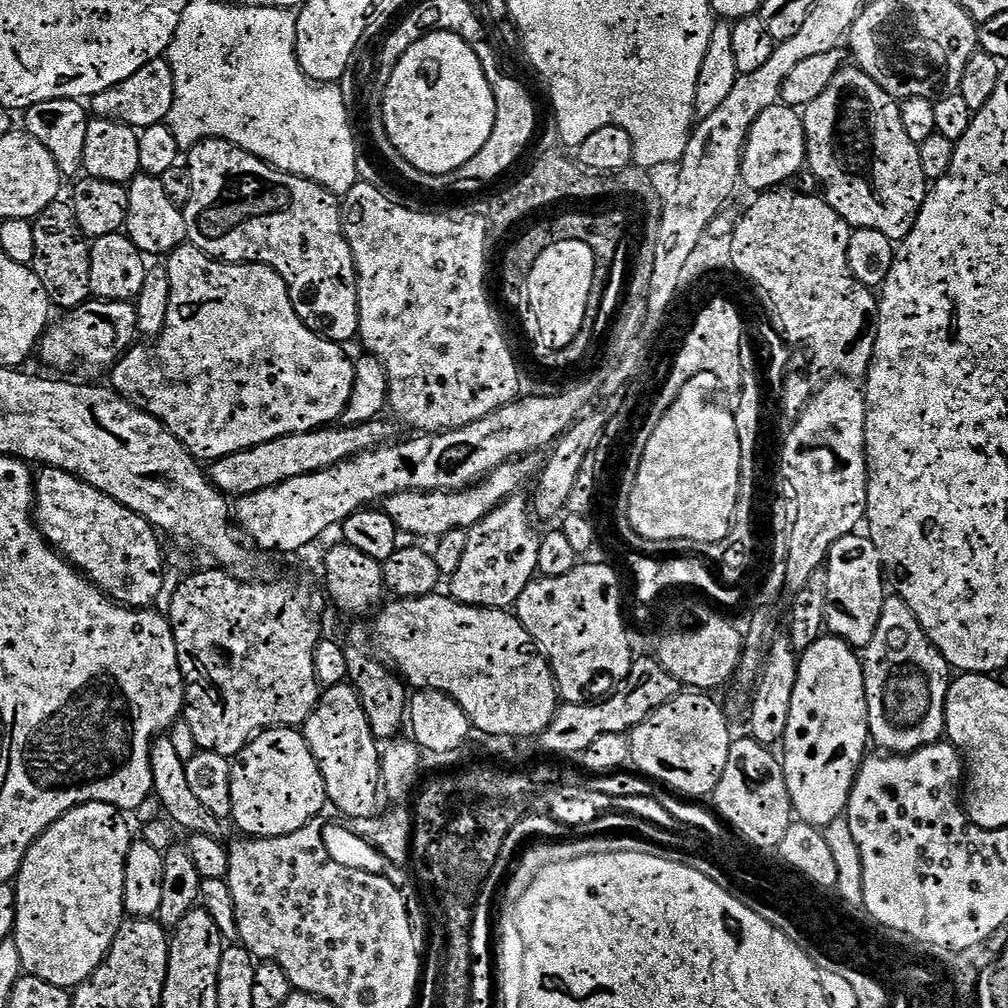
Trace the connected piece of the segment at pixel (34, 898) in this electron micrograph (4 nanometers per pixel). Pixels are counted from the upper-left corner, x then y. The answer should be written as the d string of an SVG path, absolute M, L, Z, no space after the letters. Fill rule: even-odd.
M100 801L80 804L74 810L67 812L58 822L54 822L44 831L40 837L30 846L26 858L22 862L20 871L16 873L14 887L16 889L16 931L14 939L18 946L21 969L27 975L42 978L42 982L54 982L54 986L62 986L69 990L75 990L82 982L89 980L98 970L100 963L106 958L110 946L114 946L114 938L118 934L121 924L126 919L124 910L124 875L126 874L126 862L128 861L128 851L134 843L134 835L128 829L129 817L113 804L103 804Z

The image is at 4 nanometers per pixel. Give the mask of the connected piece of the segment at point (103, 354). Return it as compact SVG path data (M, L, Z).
M92 298L69 309L57 323L45 329L38 345L38 356L56 370L70 370L78 364L109 369L135 345L139 335L137 310L131 301L102 301Z

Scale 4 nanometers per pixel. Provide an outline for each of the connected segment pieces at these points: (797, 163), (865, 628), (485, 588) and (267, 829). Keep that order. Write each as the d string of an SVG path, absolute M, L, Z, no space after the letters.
M782 102L775 104L764 110L751 127L740 167L741 183L758 194L785 185L782 183L805 167L807 150L808 143L801 113Z
M853 534L838 538L834 546L830 546L826 561L826 573L828 576L829 594L828 605L825 608L825 625L831 635L846 641L851 648L863 650L874 638L874 630L878 630L878 622L882 615L882 606L886 589L884 589L884 576L886 580L886 569L882 558L878 554L878 546L867 534Z
M515 494L473 524L448 589L452 598L475 608L511 609L539 571L541 533L532 522L529 501L522 494Z
M292 726L265 728L235 753L231 761L230 820L244 831L241 833L245 837L292 836L294 830L313 823L316 815L326 808L328 795L320 767L308 745L307 735L298 731Z

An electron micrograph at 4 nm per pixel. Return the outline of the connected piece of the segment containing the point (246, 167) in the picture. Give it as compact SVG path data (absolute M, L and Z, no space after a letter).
M204 140L201 144L194 145L190 152L191 155L187 157L189 160L186 160L186 166L192 175L193 185L197 189L216 188L216 192L208 192L205 196L193 195L191 204L183 209L184 221L188 227L187 243L193 248L202 250L213 260L221 260L223 264L266 264L271 266L288 284L288 293L292 299L292 305L298 314L298 318L304 320L304 325L321 334L330 333L330 339L341 346L347 345L347 340L355 341L360 335L360 290L356 279L356 263L352 257L348 240L344 237L342 204L337 193L328 191L321 184L315 184L312 180L303 180L302 177L289 172L280 172L271 164L265 164L263 160L259 160L254 154L242 152L236 144L231 144L225 140Z

